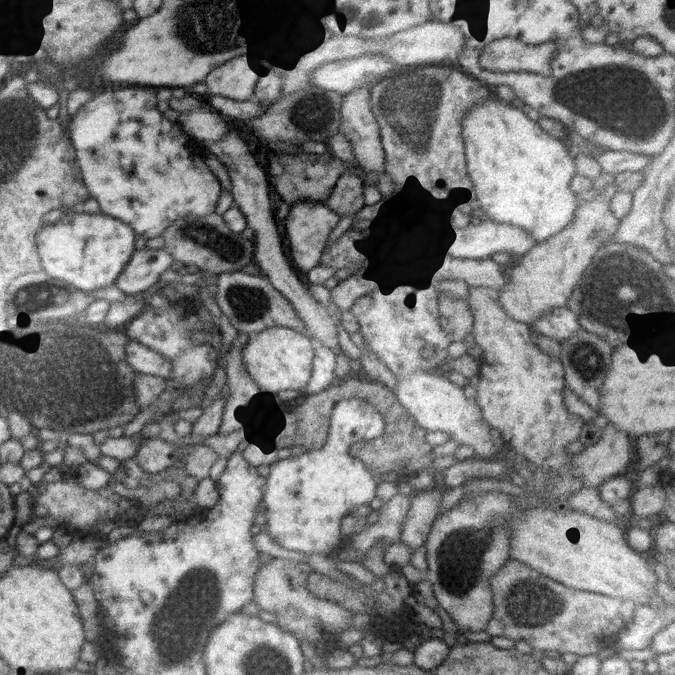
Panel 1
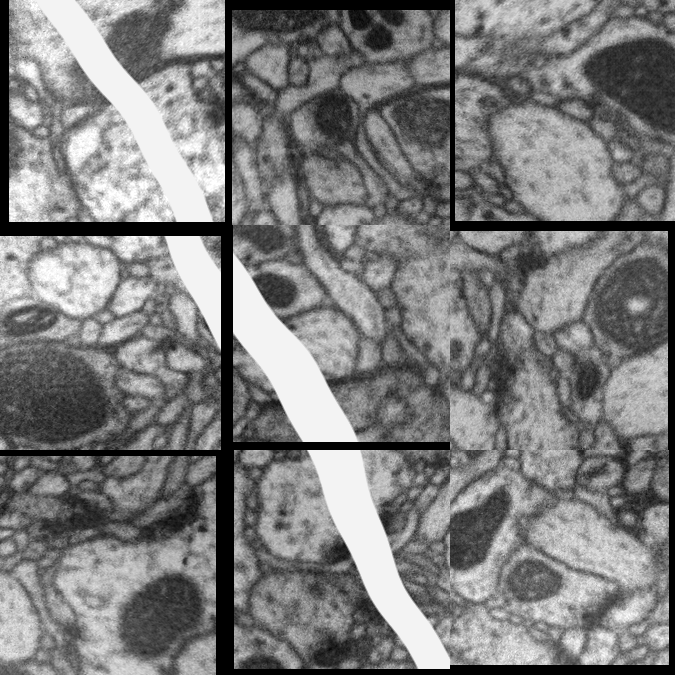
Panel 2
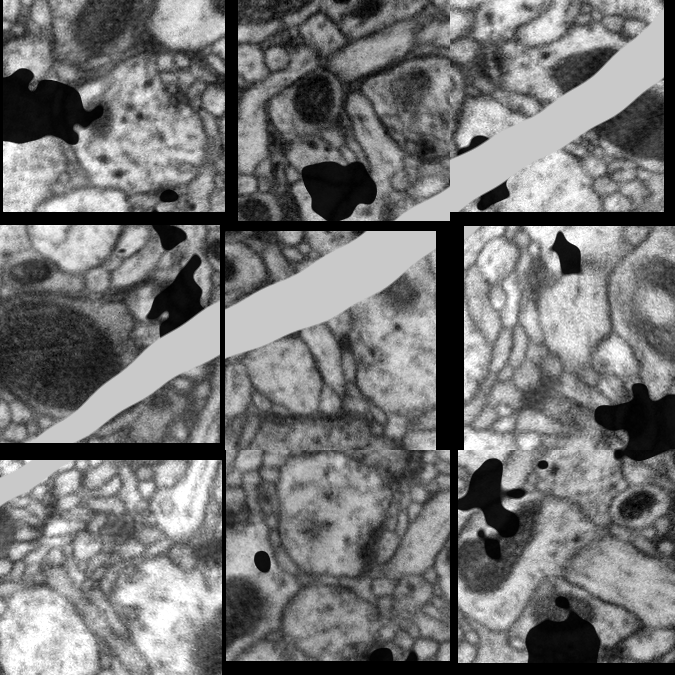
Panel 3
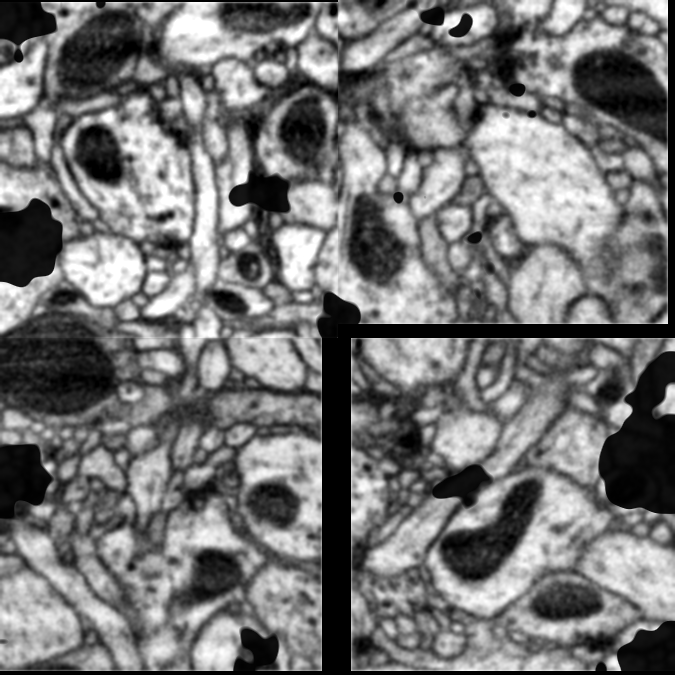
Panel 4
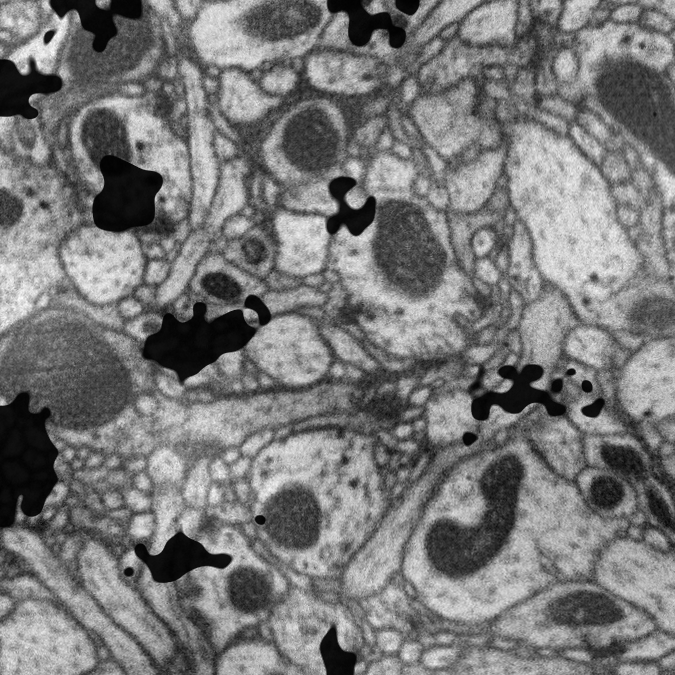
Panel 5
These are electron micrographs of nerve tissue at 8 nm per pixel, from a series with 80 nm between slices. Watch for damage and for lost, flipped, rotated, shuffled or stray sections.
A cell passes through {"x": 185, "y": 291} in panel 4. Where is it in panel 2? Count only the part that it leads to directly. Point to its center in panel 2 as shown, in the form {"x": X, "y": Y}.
{"x": 124, "y": 328}

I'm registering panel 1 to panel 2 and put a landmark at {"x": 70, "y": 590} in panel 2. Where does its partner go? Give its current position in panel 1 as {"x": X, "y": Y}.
{"x": 115, "y": 596}

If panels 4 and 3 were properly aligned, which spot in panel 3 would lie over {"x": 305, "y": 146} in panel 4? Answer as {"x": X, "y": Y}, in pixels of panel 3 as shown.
{"x": 315, "y": 118}

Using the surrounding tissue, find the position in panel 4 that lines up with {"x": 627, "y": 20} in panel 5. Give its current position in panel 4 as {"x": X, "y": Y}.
{"x": 617, "y": 20}

